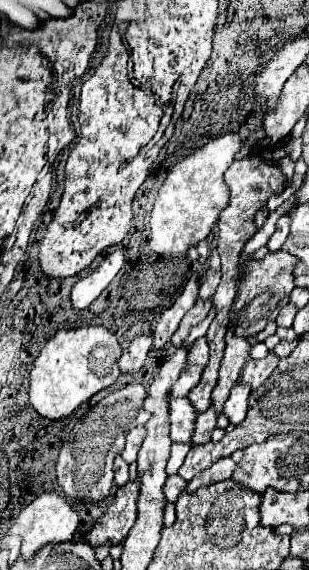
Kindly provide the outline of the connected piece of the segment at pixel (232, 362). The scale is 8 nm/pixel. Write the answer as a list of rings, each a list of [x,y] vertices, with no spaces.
[[[227,332],[225,342],[227,342],[227,348],[225,348],[225,356],[221,360],[219,382],[217,382],[213,396],[211,396],[217,412],[221,412],[223,402],[227,400],[231,388],[239,382],[241,370],[243,370],[245,362],[249,360],[249,350],[251,350],[251,342],[241,336],[233,336],[233,332]]]

